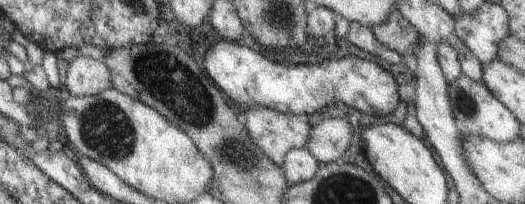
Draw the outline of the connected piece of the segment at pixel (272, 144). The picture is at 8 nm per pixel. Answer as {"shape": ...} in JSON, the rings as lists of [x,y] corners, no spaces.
{"shape":[[[263,107],[240,110],[239,115],[250,139],[280,166],[290,150],[305,146],[312,130],[306,117]]]}

